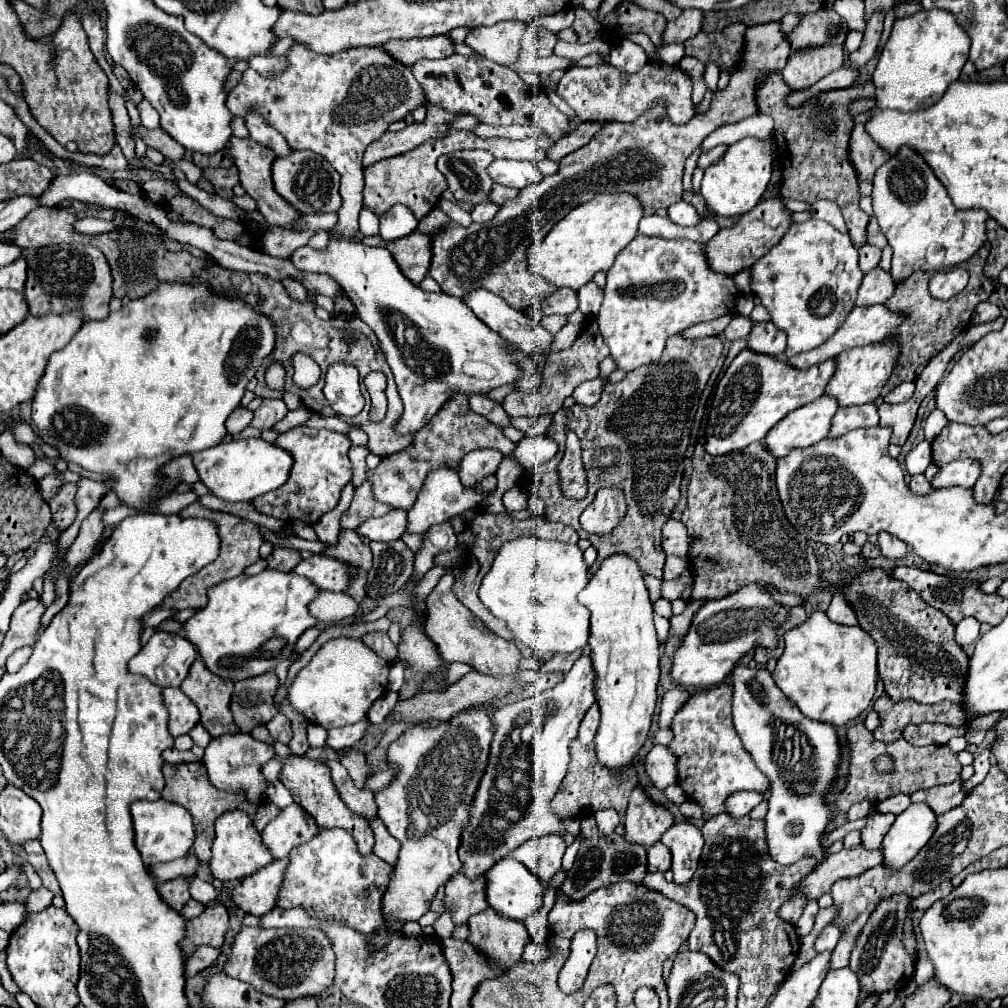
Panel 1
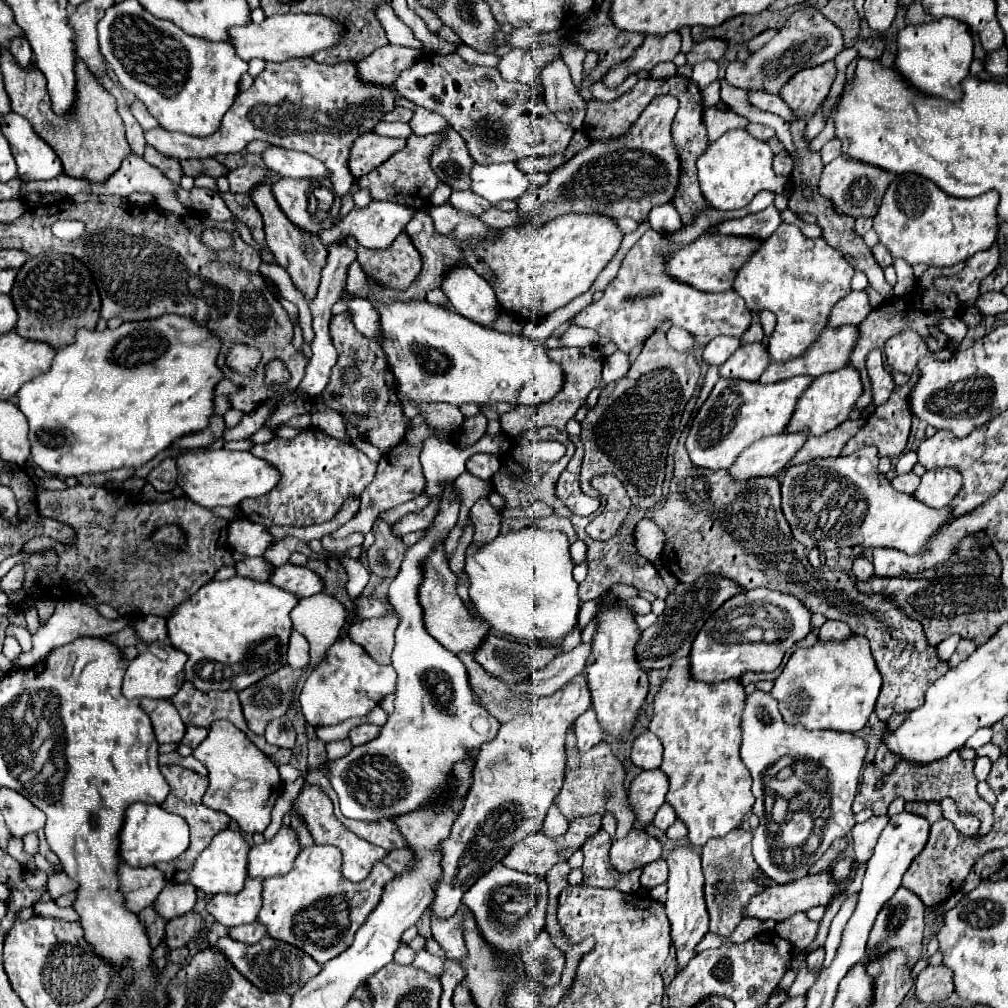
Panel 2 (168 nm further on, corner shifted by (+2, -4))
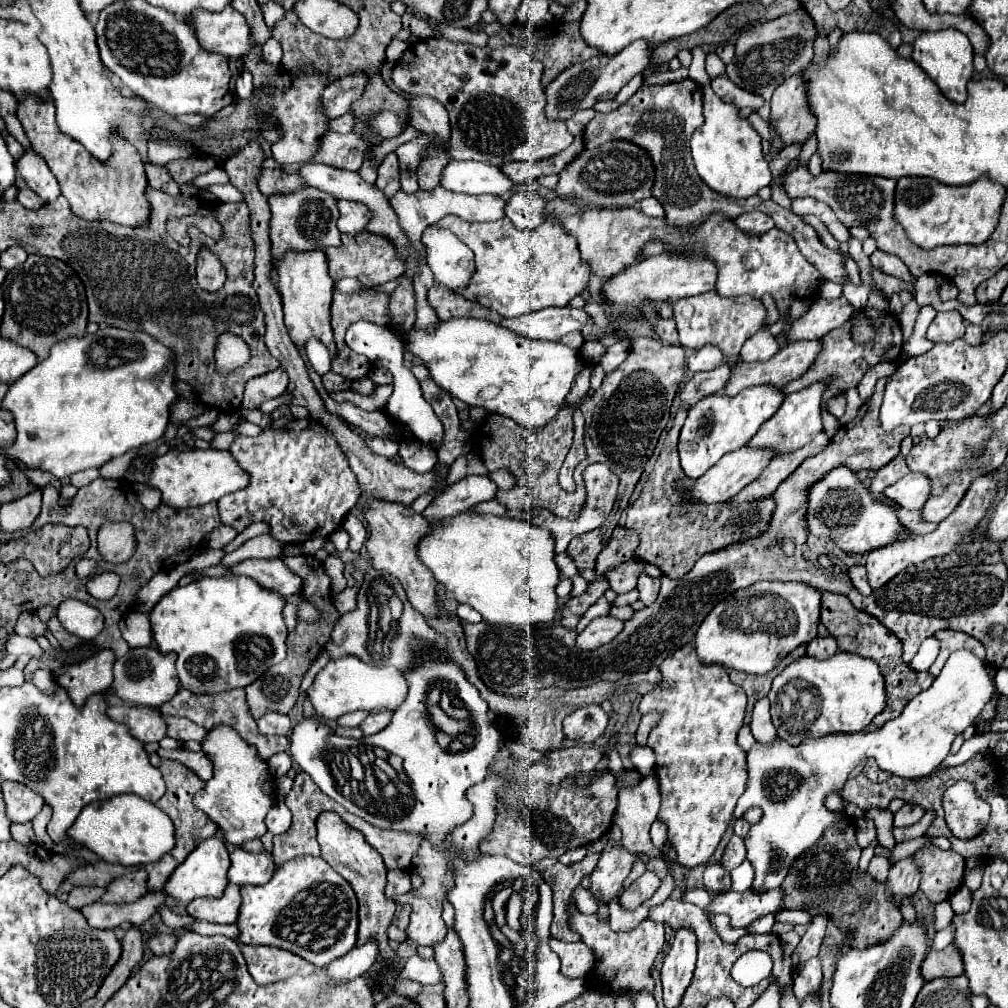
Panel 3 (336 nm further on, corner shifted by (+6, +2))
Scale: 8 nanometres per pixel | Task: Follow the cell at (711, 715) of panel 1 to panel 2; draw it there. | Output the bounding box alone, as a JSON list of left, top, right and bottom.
[649,660,755,846]

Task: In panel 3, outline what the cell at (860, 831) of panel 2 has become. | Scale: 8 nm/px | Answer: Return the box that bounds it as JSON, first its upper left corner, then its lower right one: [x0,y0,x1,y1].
[857,820,877,848]

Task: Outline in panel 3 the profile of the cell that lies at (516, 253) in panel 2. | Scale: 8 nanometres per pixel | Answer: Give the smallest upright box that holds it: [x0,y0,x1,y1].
[439,216,589,318]

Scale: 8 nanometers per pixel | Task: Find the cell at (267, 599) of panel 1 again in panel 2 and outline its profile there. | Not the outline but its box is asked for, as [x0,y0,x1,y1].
[167,576,299,692]

